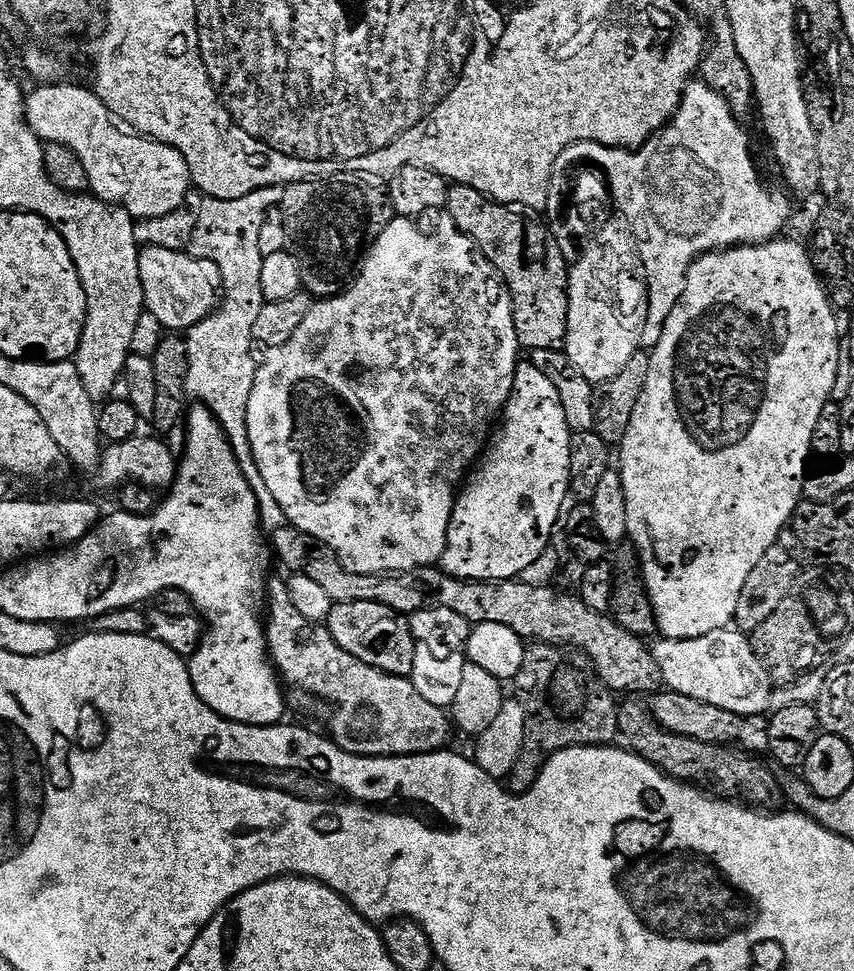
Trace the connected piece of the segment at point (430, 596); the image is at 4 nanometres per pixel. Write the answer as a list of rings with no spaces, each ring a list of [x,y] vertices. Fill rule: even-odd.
[[[283,527],[276,532],[276,552],[284,559],[285,566],[289,568],[287,571],[312,578],[318,586],[322,586],[322,590],[326,590],[333,605],[349,604],[350,602],[378,602],[382,606],[391,608],[397,614],[404,612],[408,614],[413,610],[434,608],[440,605],[452,607],[454,612],[460,613],[473,625],[489,622],[493,616],[496,622],[515,629],[517,635],[528,642],[549,643],[559,640],[562,635],[558,632],[546,632],[547,622],[554,621],[560,614],[558,604],[554,601],[554,594],[550,590],[551,587],[531,586],[527,582],[516,580],[490,583],[473,581],[471,586],[465,587],[468,588],[464,592],[465,600],[460,592],[454,593],[450,600],[446,599],[445,590],[446,584],[450,582],[449,577],[435,567],[418,568],[414,572],[401,572],[396,575],[385,574],[381,577],[359,576],[356,572],[348,571],[339,560],[331,555],[315,556],[307,548],[309,545],[291,527]],[[515,616],[524,616],[524,624],[520,624],[520,620],[515,620]]]

